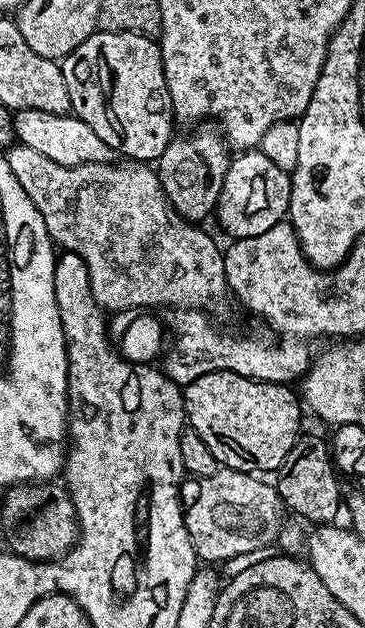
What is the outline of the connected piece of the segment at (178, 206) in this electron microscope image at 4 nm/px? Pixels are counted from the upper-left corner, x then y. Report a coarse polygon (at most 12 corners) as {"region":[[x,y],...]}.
{"region":[[212,125],[172,138],[155,163],[171,209],[216,211],[231,161]]}

